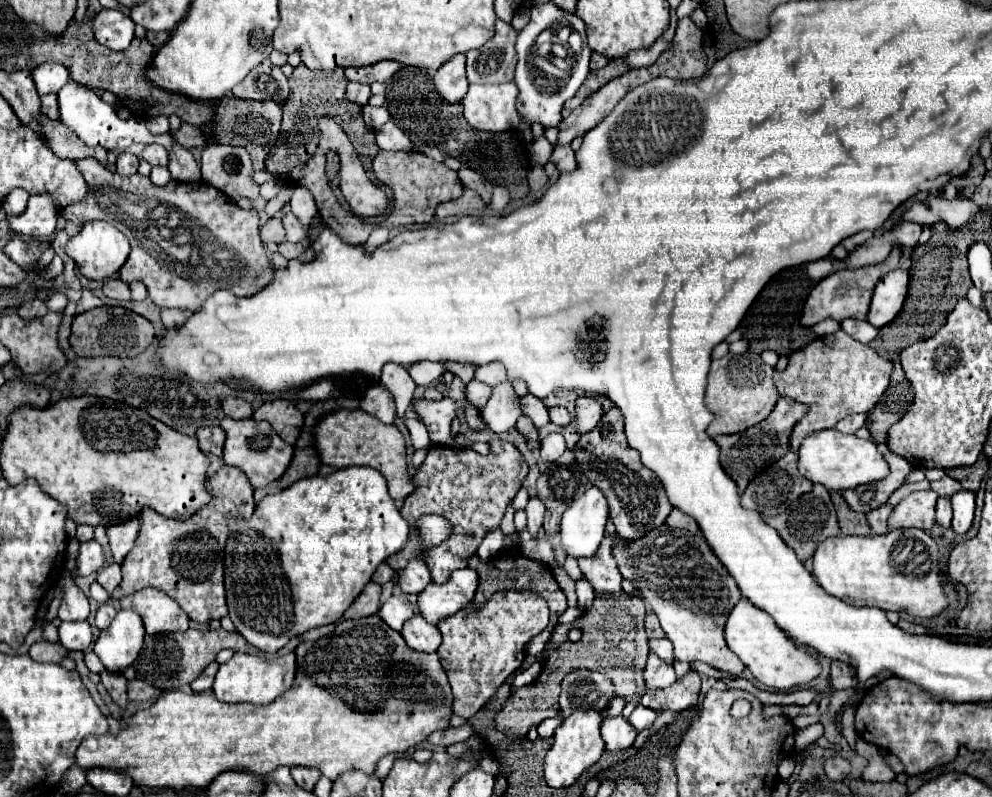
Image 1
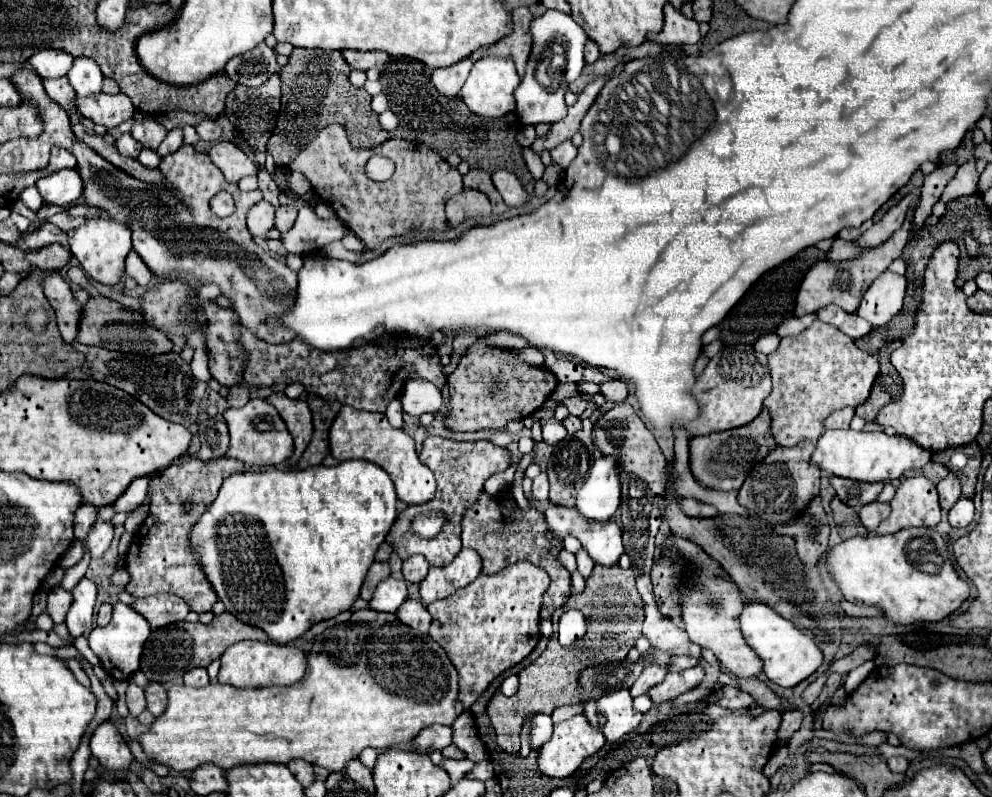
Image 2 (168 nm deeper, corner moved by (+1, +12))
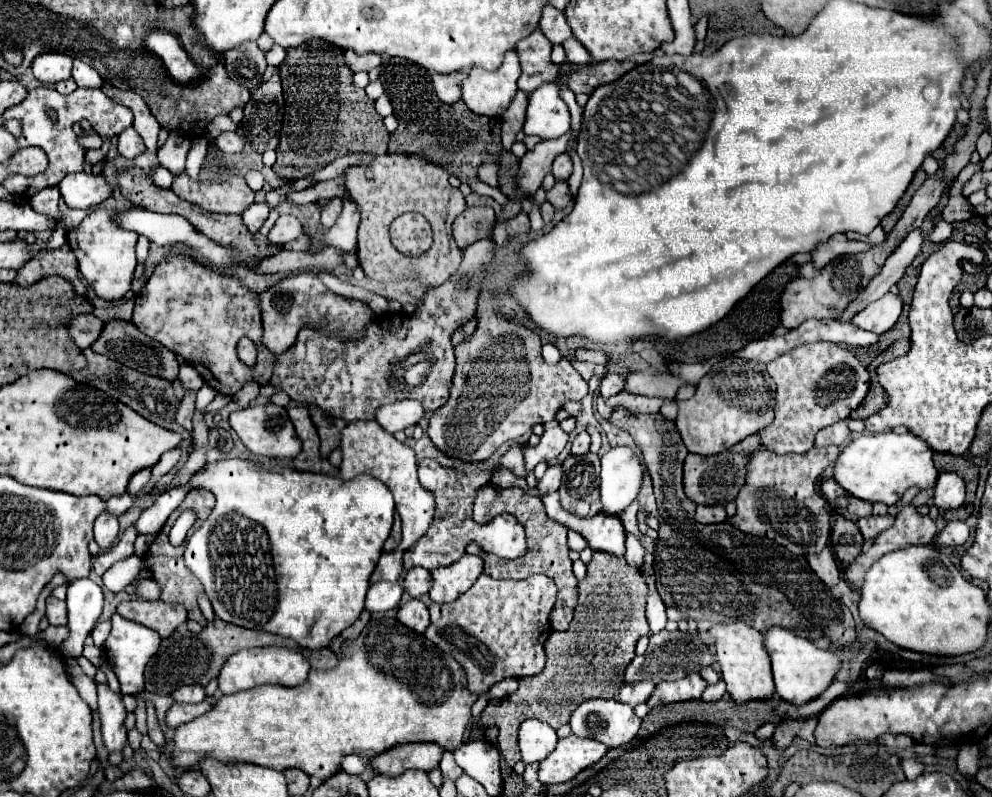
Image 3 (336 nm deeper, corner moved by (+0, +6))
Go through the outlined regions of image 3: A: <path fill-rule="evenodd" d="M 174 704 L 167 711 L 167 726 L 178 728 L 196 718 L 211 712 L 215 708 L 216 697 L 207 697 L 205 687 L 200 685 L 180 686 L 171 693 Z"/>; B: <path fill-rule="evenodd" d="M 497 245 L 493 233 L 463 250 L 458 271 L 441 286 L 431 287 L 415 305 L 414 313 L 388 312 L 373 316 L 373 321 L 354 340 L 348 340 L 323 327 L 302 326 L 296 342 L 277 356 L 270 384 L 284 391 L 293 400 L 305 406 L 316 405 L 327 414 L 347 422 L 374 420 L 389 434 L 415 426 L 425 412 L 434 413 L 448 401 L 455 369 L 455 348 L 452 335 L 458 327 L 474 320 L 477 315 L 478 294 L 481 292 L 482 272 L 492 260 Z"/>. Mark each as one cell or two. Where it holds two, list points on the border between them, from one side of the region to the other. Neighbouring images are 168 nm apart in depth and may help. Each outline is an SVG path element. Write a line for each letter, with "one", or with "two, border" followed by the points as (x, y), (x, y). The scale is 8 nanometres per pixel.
A: two, border (207, 697), (198, 702), (174, 703)
B: two, border (425, 411), (415, 399), (397, 399), (380, 405), (374, 413), (374, 419)

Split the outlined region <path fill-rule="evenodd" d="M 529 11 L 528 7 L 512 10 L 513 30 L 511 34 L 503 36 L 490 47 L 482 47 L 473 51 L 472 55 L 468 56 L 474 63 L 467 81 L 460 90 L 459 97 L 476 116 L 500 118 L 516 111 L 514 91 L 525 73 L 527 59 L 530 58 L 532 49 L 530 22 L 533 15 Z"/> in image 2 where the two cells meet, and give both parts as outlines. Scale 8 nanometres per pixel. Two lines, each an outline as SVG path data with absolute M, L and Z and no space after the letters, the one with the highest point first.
M520 7L512 10L513 30L508 36L497 40L490 47L482 47L469 55L474 63L485 56L511 59L515 63L517 73L523 77L527 59L530 58L532 49L532 37L530 34L530 22L533 15L528 7Z
M485 56L473 63L469 77L460 90L459 97L476 116L500 118L507 113L516 111L514 91L520 84L520 80L521 77L511 59Z

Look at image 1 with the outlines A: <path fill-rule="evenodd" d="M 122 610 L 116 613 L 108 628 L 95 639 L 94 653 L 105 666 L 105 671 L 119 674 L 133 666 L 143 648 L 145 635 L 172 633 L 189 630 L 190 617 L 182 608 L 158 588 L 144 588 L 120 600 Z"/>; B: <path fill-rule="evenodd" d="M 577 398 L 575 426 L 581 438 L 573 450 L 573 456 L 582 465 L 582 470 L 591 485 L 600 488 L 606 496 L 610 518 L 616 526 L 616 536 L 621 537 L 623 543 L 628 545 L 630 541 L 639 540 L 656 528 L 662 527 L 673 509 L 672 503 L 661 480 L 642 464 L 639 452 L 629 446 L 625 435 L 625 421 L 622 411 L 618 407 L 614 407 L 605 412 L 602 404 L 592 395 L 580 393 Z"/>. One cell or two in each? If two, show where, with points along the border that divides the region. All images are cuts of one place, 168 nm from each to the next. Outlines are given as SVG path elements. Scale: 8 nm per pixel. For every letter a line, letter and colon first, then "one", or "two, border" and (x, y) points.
A: two, border (122, 610), (133, 610), (141, 619), (146, 634)
B: two, border (605, 412), (595, 426), (581, 435)

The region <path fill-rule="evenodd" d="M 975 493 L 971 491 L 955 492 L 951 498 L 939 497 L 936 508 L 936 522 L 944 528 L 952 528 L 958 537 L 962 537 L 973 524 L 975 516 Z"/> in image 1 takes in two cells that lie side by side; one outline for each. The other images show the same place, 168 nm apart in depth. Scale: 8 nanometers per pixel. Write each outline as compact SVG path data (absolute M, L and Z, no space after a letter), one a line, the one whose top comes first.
M960 489L960 491L954 493L954 496L951 496L951 506L953 509L951 528L958 537L962 537L973 524L975 493Z
M944 496L939 497L936 508L936 522L939 526L944 528L951 528L953 509L951 506L951 498L946 498Z

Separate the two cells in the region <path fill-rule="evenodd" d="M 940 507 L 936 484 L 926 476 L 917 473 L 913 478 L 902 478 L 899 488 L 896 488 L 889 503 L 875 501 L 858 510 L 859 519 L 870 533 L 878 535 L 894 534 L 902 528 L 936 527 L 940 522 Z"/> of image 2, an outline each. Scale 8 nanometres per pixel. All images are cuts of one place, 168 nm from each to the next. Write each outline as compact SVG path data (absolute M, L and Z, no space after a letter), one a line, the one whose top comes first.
M917 473L913 478L902 478L889 502L891 512L876 530L878 535L894 534L902 528L936 527L940 522L940 507L936 484Z
M880 501L865 504L865 506L858 510L859 519L861 519L863 526L865 526L865 529L868 529L870 533L876 533L879 523L882 522L882 520L886 520L890 512L891 508L889 503Z

